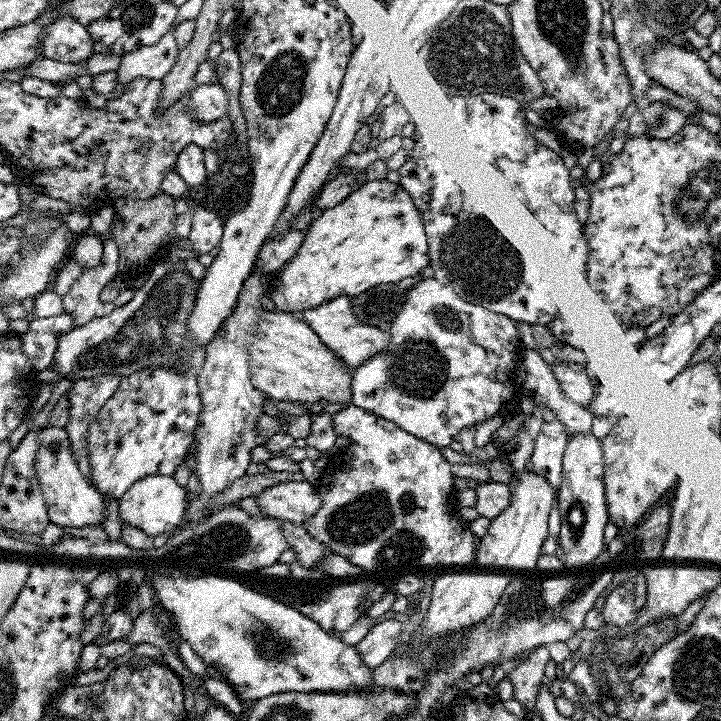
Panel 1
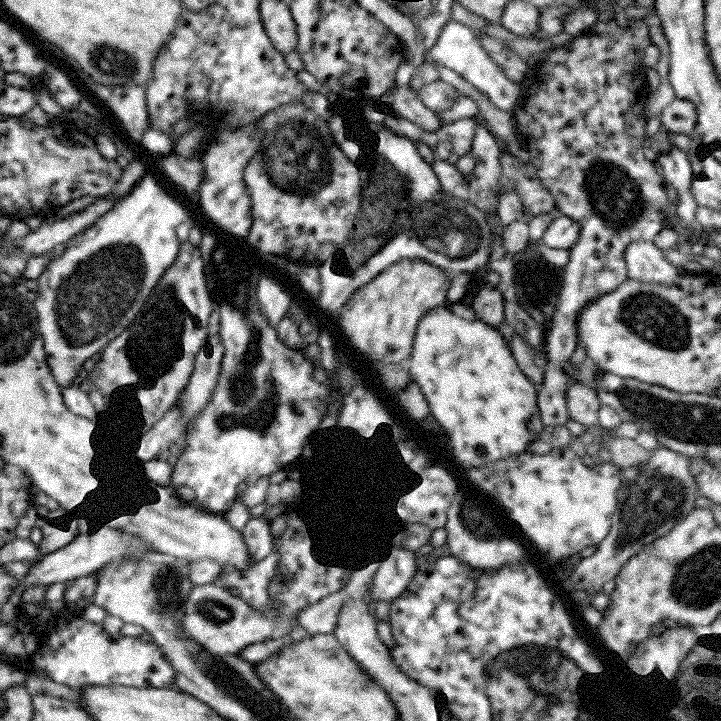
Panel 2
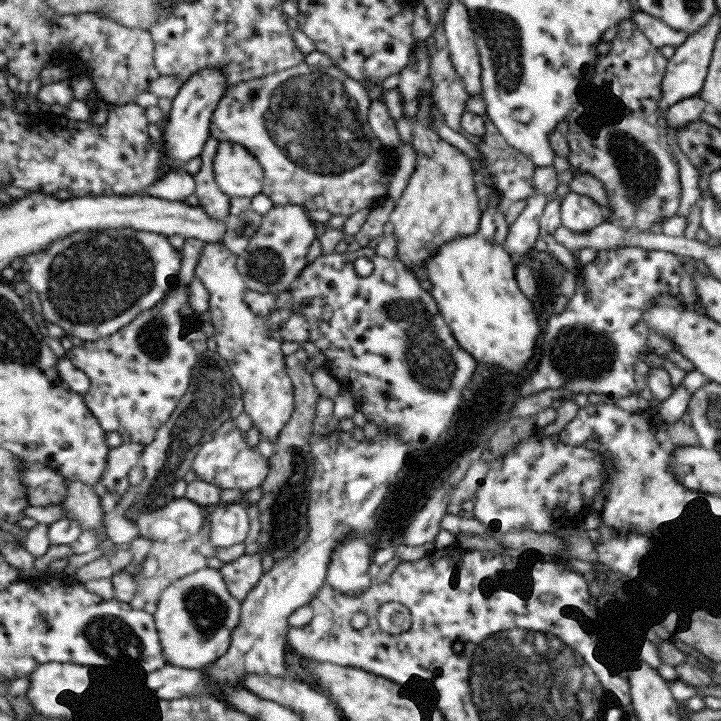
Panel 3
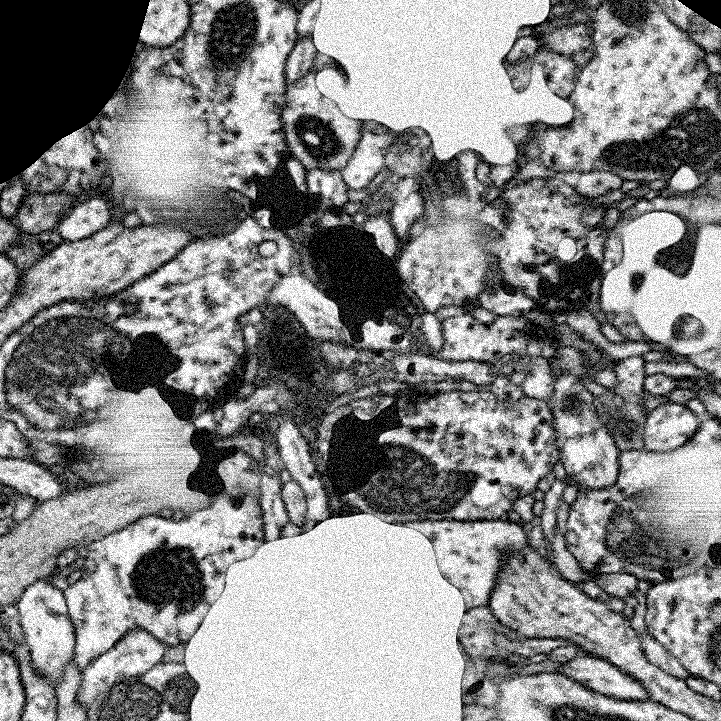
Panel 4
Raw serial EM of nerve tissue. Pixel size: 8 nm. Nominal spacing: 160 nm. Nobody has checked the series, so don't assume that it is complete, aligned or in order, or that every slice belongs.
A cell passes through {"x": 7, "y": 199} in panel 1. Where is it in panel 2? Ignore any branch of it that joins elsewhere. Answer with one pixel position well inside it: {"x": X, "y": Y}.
{"x": 520, "y": 19}

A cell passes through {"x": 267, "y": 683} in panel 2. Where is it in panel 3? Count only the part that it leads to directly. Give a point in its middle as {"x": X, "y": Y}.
{"x": 392, "y": 714}

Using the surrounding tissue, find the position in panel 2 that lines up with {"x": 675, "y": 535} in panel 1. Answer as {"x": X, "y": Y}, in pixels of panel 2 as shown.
{"x": 230, "y": 716}

